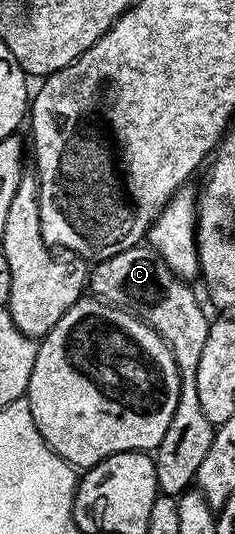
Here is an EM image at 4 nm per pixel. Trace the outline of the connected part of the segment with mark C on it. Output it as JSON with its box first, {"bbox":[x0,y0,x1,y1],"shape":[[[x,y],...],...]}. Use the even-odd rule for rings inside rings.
{"bbox":[90,243,216,498],"shape":[[[141,243],[133,249],[122,251],[105,261],[97,261],[90,269],[90,293],[102,301],[115,303],[121,309],[127,309],[135,317],[141,317],[170,347],[174,355],[174,363],[180,372],[180,398],[178,407],[174,407],[174,419],[170,419],[170,427],[166,427],[166,435],[162,435],[162,443],[154,451],[156,463],[156,487],[165,497],[179,498],[180,494],[189,492],[196,480],[198,467],[202,467],[202,459],[206,459],[206,451],[210,451],[210,443],[214,439],[216,429],[206,419],[202,411],[202,403],[198,399],[198,362],[202,359],[202,347],[206,347],[206,335],[210,324],[210,317],[204,314],[196,293],[191,289],[185,278],[176,276],[168,265],[147,244]]]}

